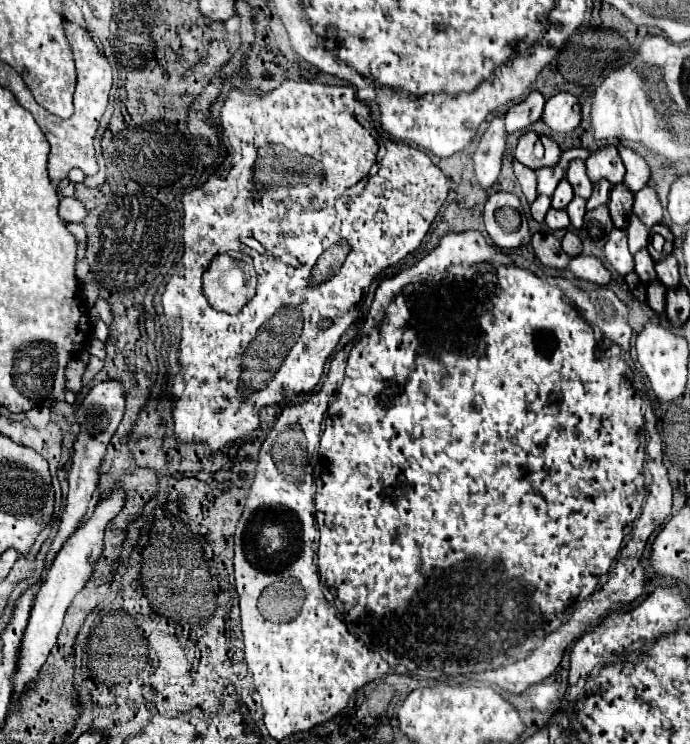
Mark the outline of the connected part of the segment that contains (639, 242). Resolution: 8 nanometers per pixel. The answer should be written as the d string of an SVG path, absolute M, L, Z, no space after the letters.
M634 213L630 215L626 233L628 233L628 243L630 243L630 253L636 253L636 251L648 247L650 233L648 233L648 227L638 219L638 215L634 215Z

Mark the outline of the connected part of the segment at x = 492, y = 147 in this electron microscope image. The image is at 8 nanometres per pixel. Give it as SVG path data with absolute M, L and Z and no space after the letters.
M496 115L486 133L482 135L476 153L474 153L474 171L484 189L490 189L496 183L502 165L502 153L506 149L506 127L504 115Z

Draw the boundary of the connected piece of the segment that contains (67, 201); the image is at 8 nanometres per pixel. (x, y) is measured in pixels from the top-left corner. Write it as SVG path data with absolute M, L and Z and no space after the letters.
M64 197L60 201L60 217L66 221L82 221L82 217L86 217L86 209L78 199Z

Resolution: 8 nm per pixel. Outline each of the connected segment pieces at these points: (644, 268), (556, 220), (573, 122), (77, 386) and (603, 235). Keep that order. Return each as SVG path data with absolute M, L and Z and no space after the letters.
M644 249L642 253L636 253L634 255L634 261L636 261L636 273L640 277L642 283L650 283L656 279L656 271L654 271L654 259L650 257L650 253Z
M550 209L546 213L546 225L556 231L556 229L568 229L570 227L570 219L568 219L568 213L562 211L562 209Z
M556 93L554 97L550 97L546 101L542 121L554 133L572 133L582 121L578 97L572 93Z
M74 359L74 361L68 365L68 369L66 369L66 387L68 387L72 393L76 393L76 395L78 395L80 389L82 389L80 377L82 377L84 369L86 369L86 365L84 365L80 359Z
M600 205L586 213L584 225L578 233L588 245L594 245L596 249L604 249L604 245L610 237L610 229L614 229L614 225L608 215L608 205Z

